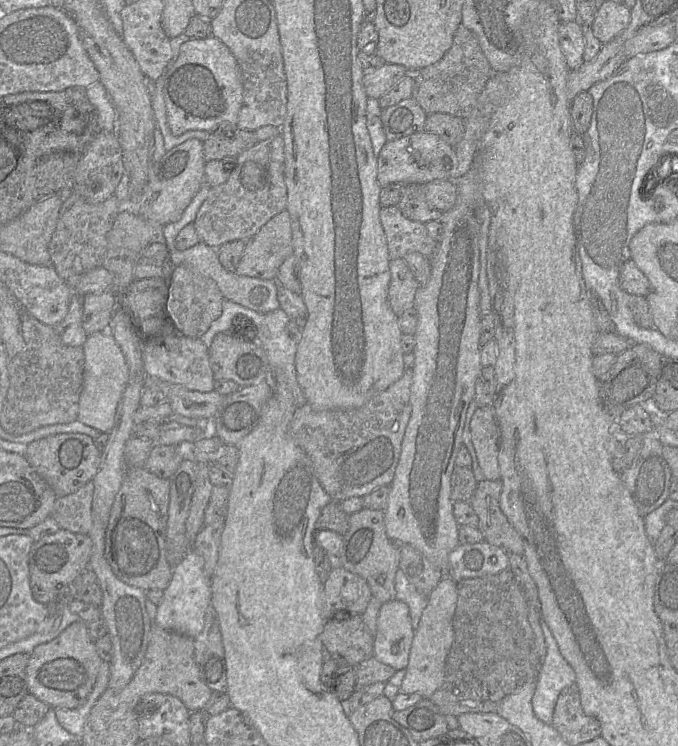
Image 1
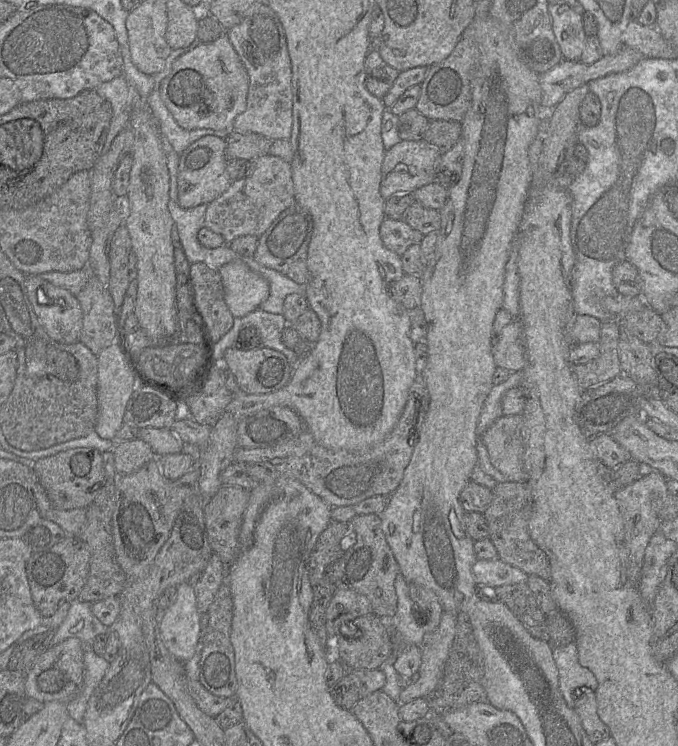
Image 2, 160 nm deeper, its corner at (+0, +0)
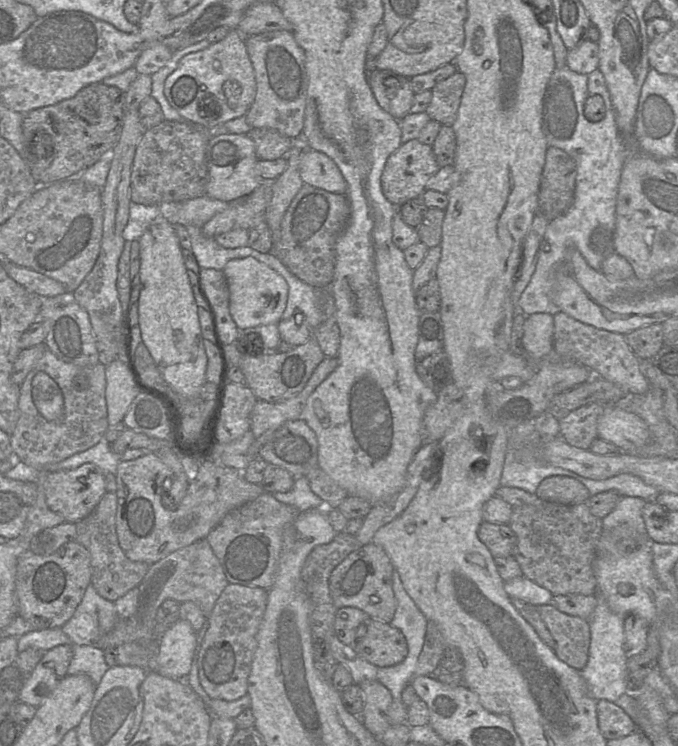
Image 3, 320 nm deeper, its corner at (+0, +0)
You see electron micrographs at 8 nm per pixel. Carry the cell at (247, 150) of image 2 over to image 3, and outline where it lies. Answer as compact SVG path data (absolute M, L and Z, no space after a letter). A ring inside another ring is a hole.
M253 128L246 134L253 140L258 160L276 160L286 157L296 140L269 128Z

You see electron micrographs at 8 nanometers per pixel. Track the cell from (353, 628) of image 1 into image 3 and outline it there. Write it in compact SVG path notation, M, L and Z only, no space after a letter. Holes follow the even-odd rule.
M367 619L365 636L353 645L362 659L376 667L389 667L402 662L408 654L408 644L403 633L380 620Z

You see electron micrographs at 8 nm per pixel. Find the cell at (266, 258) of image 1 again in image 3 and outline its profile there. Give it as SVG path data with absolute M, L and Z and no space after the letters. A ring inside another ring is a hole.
M304 184L289 205L281 222L281 238L273 243L273 253L302 282L326 288L333 279L335 268L335 243L345 229L350 217L350 204L343 194L335 194L324 189Z

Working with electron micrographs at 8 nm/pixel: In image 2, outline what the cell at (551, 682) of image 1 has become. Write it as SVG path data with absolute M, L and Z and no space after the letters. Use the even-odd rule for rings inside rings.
M574 642L563 647L553 647L552 654L558 670L560 692L567 705L573 708L581 690L594 692L597 689L597 679L589 669L579 663Z

